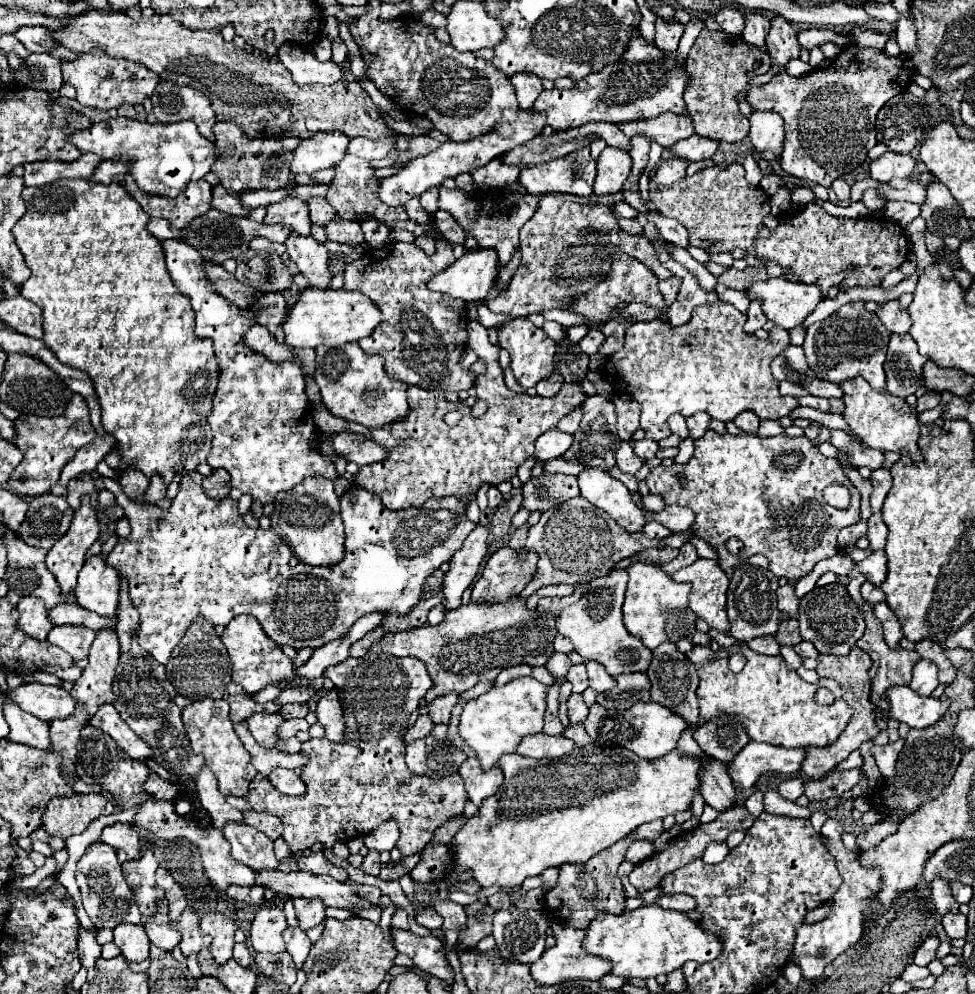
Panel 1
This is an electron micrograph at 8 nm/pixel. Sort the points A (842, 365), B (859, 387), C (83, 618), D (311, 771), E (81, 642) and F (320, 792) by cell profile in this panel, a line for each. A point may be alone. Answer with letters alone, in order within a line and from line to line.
A
B
C
D F
E

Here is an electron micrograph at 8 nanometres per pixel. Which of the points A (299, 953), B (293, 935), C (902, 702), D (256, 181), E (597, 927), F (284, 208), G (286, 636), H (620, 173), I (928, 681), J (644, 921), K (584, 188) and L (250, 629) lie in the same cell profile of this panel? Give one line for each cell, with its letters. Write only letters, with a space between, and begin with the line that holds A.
A B
C
D
E J
F
G
H
I
K
L

